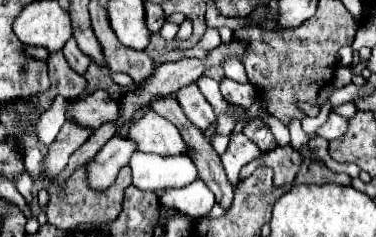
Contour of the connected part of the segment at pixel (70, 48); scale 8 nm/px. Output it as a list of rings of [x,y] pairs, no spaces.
[[[70,38],[70,40],[66,42],[66,46],[62,48],[62,52],[64,52],[64,56],[66,56],[70,68],[72,68],[74,72],[78,72],[78,74],[84,76],[92,60],[90,60],[86,54],[82,54],[82,50],[78,50],[78,44],[74,42],[74,38]]]

